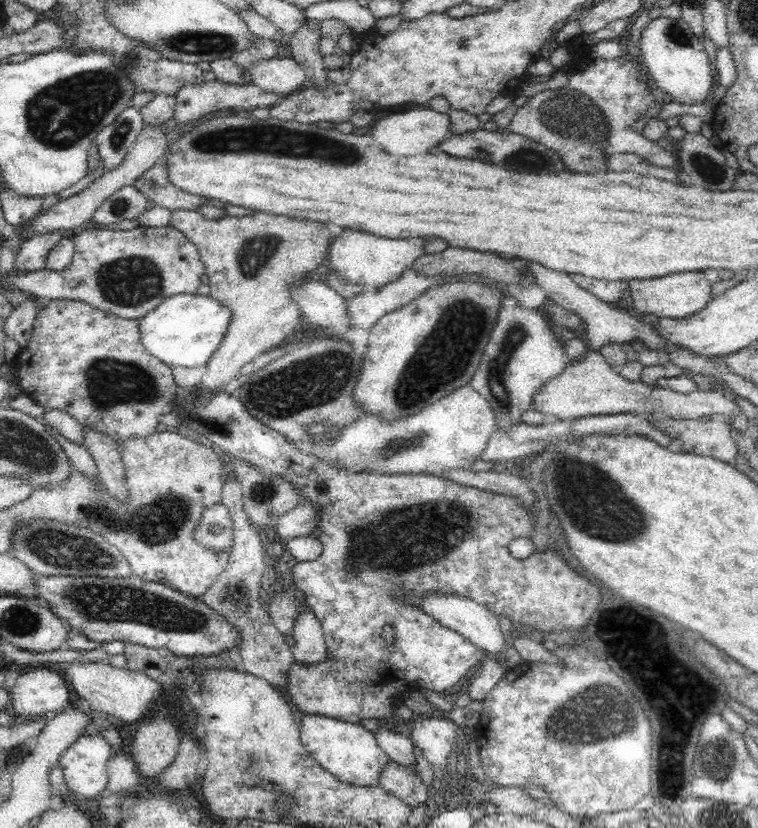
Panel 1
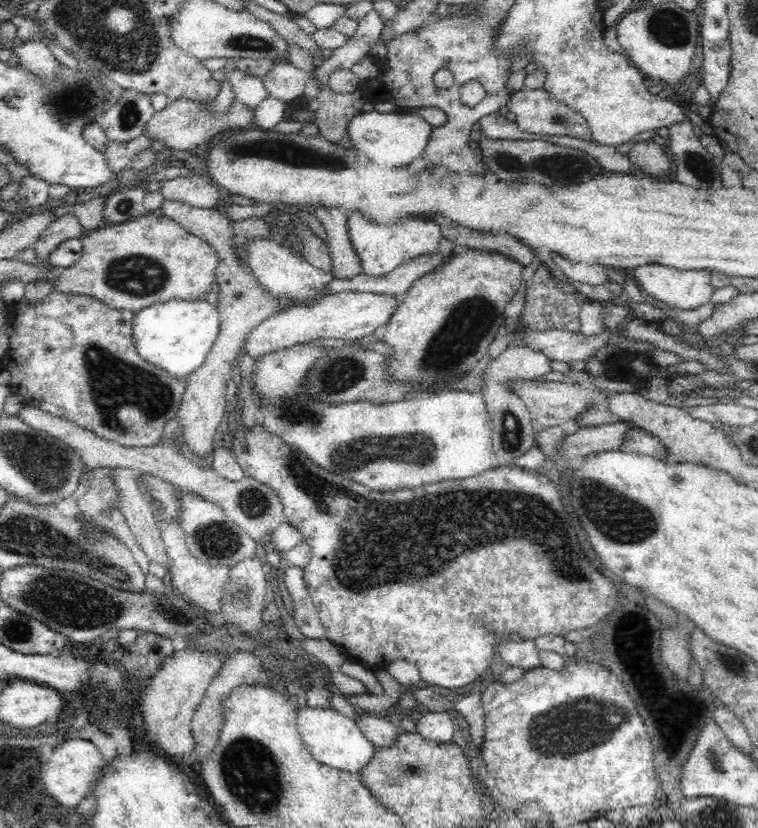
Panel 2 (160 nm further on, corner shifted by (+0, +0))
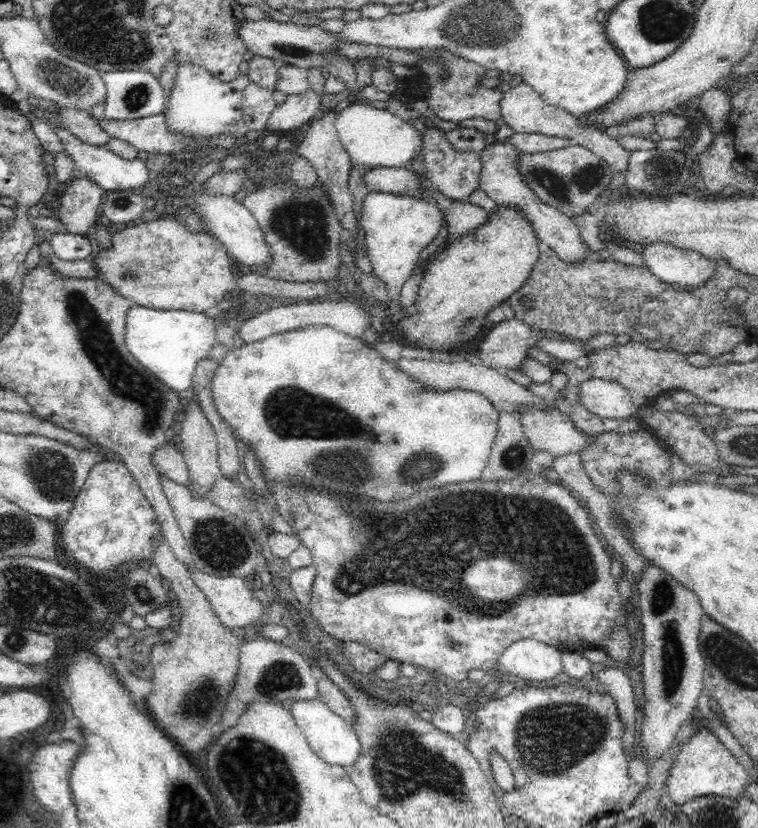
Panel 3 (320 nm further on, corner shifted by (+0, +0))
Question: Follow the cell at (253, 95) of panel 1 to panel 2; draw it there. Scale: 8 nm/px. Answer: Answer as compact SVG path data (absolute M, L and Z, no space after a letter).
M180 99L169 101L165 108L156 111L152 118L145 122L142 135L148 136L152 142L154 140L162 141L164 148L187 151L201 144L211 146L213 138L222 133L232 132L234 129L244 130L252 119L252 111L238 101L233 102L227 115L214 117L214 115L208 115L206 111L202 111L202 103Z

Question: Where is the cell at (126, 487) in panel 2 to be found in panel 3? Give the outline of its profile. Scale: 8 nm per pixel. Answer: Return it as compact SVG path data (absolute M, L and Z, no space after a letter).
M165 538L155 548L152 562L158 566L159 576L167 584L171 594L179 599L183 615L179 620L179 631L173 639L169 643L158 643L153 651L153 689L146 697L147 710L159 729L178 747L184 748L185 753L198 752L216 740L216 728L223 719L224 706L235 685L242 642L232 633L232 629L220 622L205 594L196 586L187 568L176 559Z

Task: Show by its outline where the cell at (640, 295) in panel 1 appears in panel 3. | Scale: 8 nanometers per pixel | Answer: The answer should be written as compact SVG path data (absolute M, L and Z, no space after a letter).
M656 240L646 246L644 262L660 280L675 288L698 288L714 274L717 259L702 256L695 250Z

